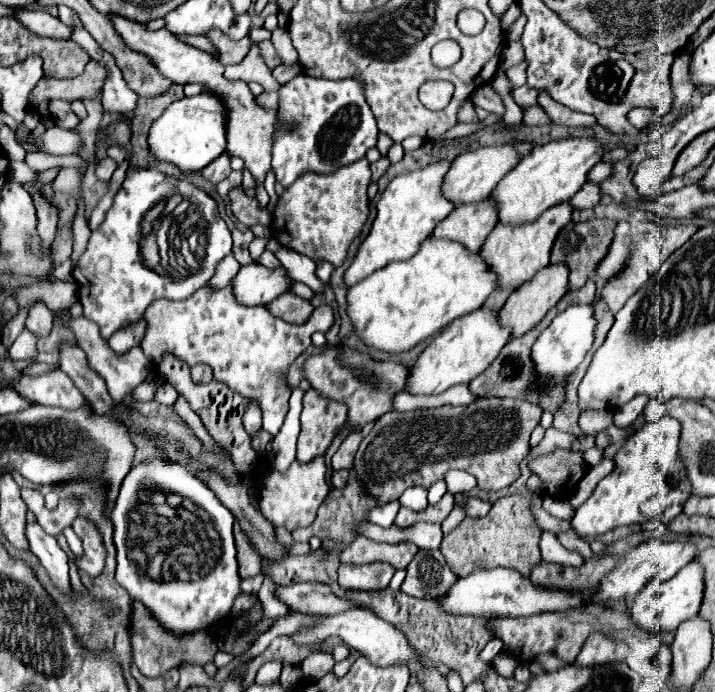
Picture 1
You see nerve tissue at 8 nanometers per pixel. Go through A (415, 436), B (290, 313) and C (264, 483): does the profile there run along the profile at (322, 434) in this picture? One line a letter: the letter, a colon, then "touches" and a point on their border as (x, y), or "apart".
A: apart
B: apart
C: touches (310, 460)

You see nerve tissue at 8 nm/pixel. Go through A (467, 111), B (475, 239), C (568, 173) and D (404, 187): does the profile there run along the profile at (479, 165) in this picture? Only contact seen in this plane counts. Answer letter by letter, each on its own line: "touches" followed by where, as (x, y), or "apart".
A: apart
B: touches (473, 202)
C: touches (512, 170)
D: touches (443, 183)

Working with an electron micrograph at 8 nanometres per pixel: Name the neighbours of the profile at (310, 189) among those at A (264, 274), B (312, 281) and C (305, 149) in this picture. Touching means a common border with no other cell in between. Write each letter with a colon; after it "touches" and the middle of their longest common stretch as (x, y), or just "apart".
A: apart
B: touches (299, 253)
C: touches (322, 172)

